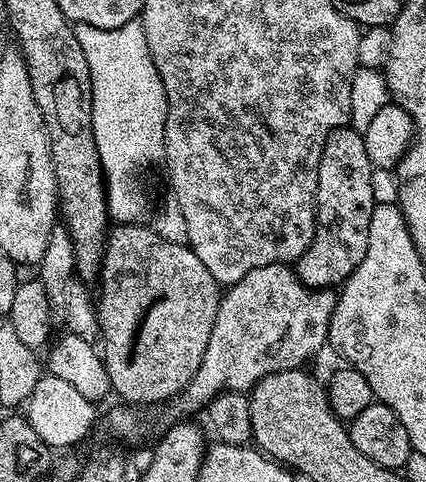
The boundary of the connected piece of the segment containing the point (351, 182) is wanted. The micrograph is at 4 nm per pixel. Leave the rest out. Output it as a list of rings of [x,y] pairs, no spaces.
[[[348,125],[329,133],[321,149],[315,205],[319,212],[315,236],[301,258],[293,266],[306,287],[338,288],[361,265],[365,245],[369,245],[369,217],[373,217],[373,170],[363,140],[364,132]]]

